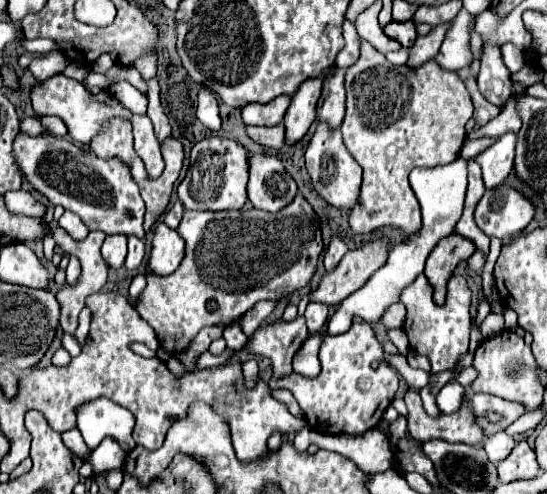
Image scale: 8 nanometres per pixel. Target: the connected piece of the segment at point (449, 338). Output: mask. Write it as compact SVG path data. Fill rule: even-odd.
M420 275L416 283L412 283L404 293L400 295L400 301L408 307L404 331L410 339L410 349L420 355L428 355L432 363L432 371L452 371L456 367L456 361L460 353L468 351L470 341L470 299L472 293L466 285L466 279L460 275L454 275L448 281L448 295L446 305L438 307L432 301L432 287L428 285L428 279Z

